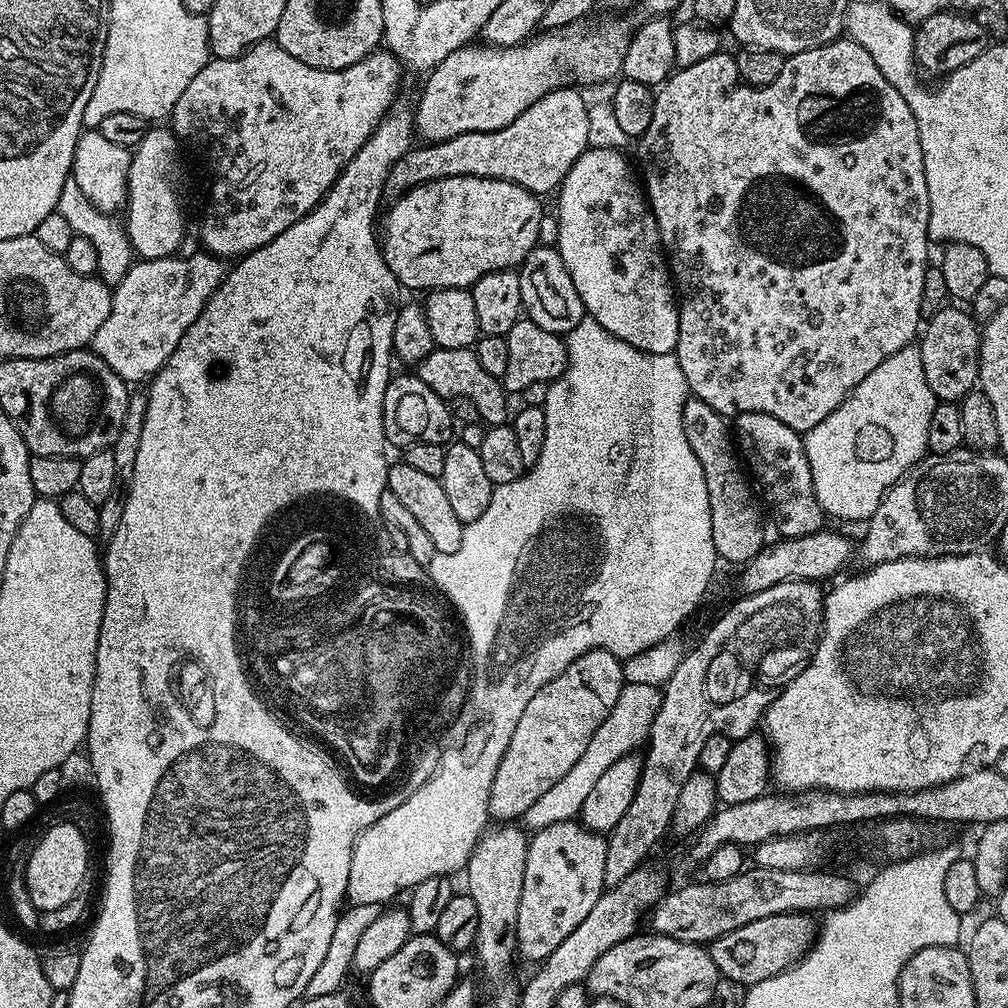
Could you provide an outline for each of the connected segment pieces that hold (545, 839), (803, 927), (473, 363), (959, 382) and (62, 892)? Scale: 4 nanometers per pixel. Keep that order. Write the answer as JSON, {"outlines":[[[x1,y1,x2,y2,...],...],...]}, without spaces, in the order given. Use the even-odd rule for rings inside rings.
{"outlines":[[[567,820,566,822,554,822,554,826,546,826,545,828,537,828,531,833,528,841,528,849,526,850,526,874,522,874,522,902,518,906,518,926,516,927,516,951,519,959,536,960,535,962,543,962,547,960,549,954,554,950,558,950,560,943,582,923,582,918,586,918,586,914,590,914,590,909,594,907,594,902,598,902,598,898,605,890,606,878,606,846,607,839,599,832,589,832,583,824,576,820]],[[783,912,770,918,758,918,758,922,746,922,746,926,730,930,730,934,722,934,707,945,707,950,725,981,733,980,743,986,766,982,766,978,774,978,774,974,799,962,815,944,818,924,812,919,806,912]],[[433,347,422,362,415,365,414,375,422,378,434,394,441,396,443,400,455,402,455,400,469,400,476,407,476,412,485,425,507,425,510,420,510,408,508,412,509,393,504,391,501,377,489,374,478,363,475,351,472,348,437,348]],[[945,306,926,321,918,347,922,354,922,370,926,370,926,383,937,401,954,404,977,387,980,378,981,325,971,311,960,306]],[[79,823,56,824,48,828,36,841,33,853,30,854,29,864,25,868,25,886,29,896,39,913,58,910,58,906,66,906,76,894,85,887,84,879,88,876,88,840]]]}

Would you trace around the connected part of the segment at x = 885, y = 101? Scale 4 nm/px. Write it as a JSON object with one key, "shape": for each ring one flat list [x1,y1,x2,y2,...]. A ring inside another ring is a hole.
{"shape":[[841,38,831,40,826,46,818,46,814,50,802,50,802,54,794,54,785,59,782,66,782,74,770,82,770,86,755,88,752,84,741,82,736,75,736,58,730,51,721,50,710,54,710,58,698,62,695,66,676,68,672,75,655,89,656,101,654,102,654,114,650,117,650,126,639,136,636,148,636,156,644,160,644,176,642,172,642,184,646,189,648,197,648,207,652,209,652,217,656,220,656,225,660,231,660,242,666,253,666,259,670,269,670,275,674,281,674,287,680,305,680,317,678,318,678,342,674,355,678,358,678,366,682,366,682,374,686,374,688,391,693,397,700,399,708,406,712,407,718,415,725,418,735,418,741,416,743,412,757,412,758,414,770,414,778,418,790,430,801,434,814,430,826,414,834,414,843,400,870,374,870,370,882,366,890,354,898,354,898,350,909,347,917,339,922,328,922,278,926,278,926,270,930,267,928,260,928,244,930,237,928,234,928,223,930,222,930,190,926,186,926,166,922,162,922,138,918,134,918,122,914,118,914,110,906,106,906,98,882,78,882,70,874,66,874,58,858,46,851,38]]}

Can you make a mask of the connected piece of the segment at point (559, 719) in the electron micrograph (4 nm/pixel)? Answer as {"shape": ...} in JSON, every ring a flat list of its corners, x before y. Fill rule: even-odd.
{"shape":[[599,648,570,662,570,666,566,666,566,670,558,674,558,678,546,682,546,686,542,686,542,690,538,690,538,694,534,694,534,698,526,702,526,711,522,718,518,718,518,727,510,738,510,746,506,746,502,762,498,762,498,774,494,774,494,782,490,786,488,815,493,821,519,821,526,810,530,810,530,806,534,806,534,802,538,802,538,798,542,798,542,794,546,794,546,790,550,790,550,786,558,782,558,778,563,778,572,769,574,762,582,758,594,730,598,730,598,726,606,722,606,714,614,710,614,702,618,702,618,694,622,694,624,685,621,657]]}

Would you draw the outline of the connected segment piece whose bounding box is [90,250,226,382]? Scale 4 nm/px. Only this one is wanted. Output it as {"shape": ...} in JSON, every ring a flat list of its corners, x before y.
{"shape":[[199,250,200,252,190,256,164,257,162,259,141,259,135,261,128,273,120,279,119,284,115,285,112,293,112,305,110,306,110,314,106,314,106,322,102,322,102,326,98,326,98,330,94,334,90,348,91,351,98,354,98,358,102,358,102,362,106,362,106,366,110,366,110,370,114,370,114,374,118,374,125,382,133,382,132,380,144,380,156,375,161,366,163,366,170,358,170,354,174,354,174,350,178,346,178,342,182,342,182,334,186,334,186,330,190,330,190,326,198,318,198,314,202,314,202,310,206,306,206,302,214,294,214,290,218,290,218,286,224,281,226,275,226,266,221,257]]}

